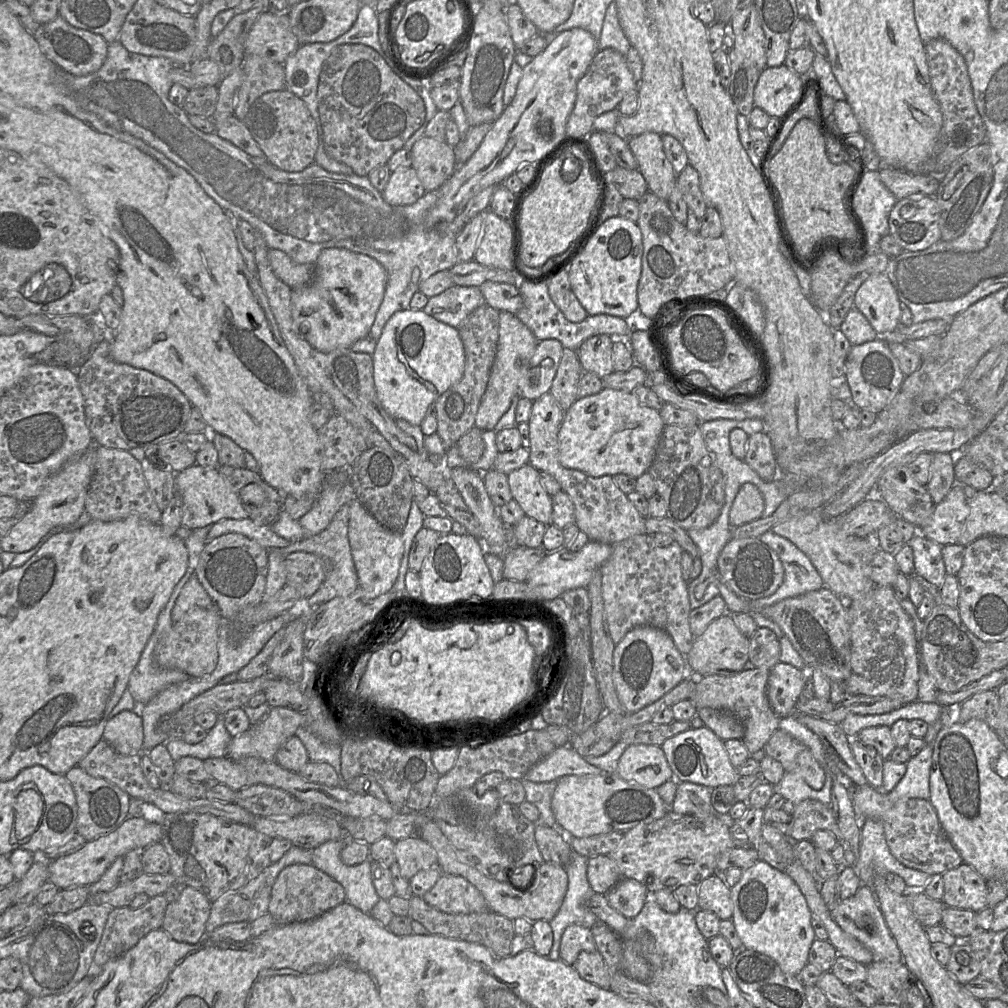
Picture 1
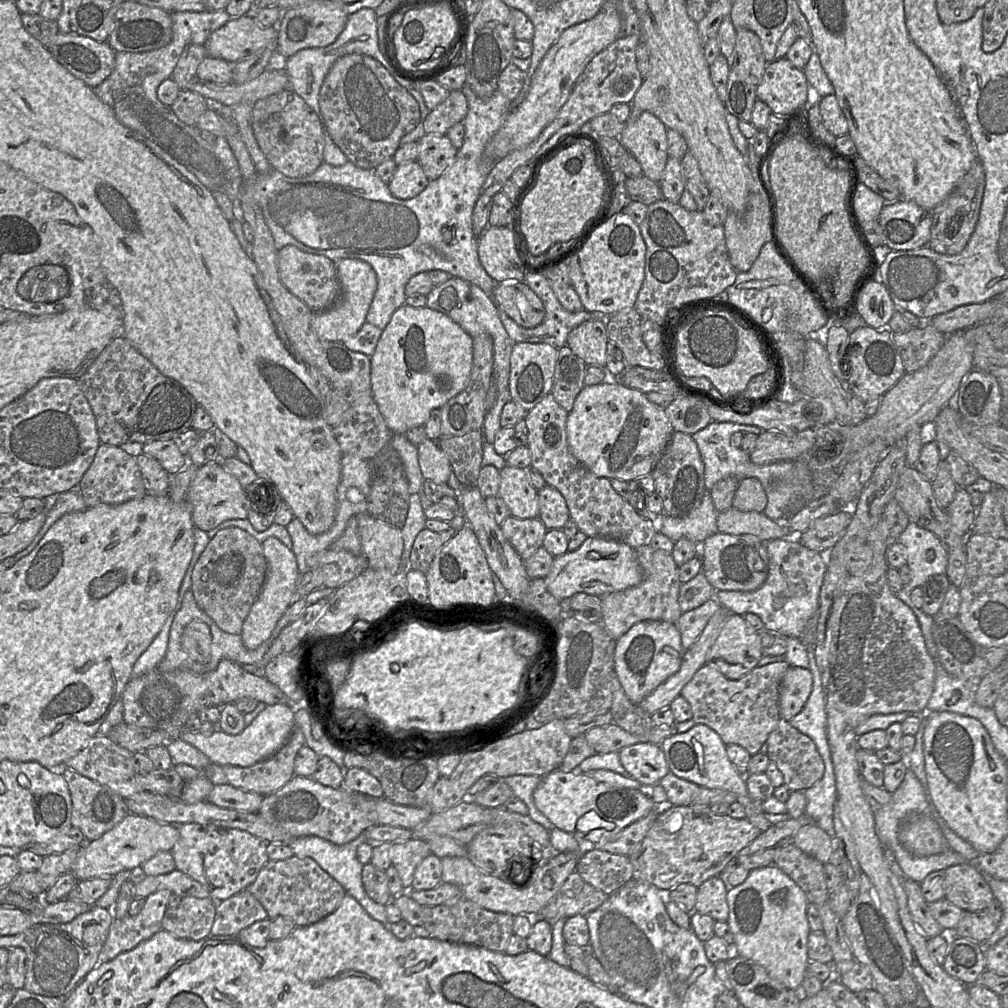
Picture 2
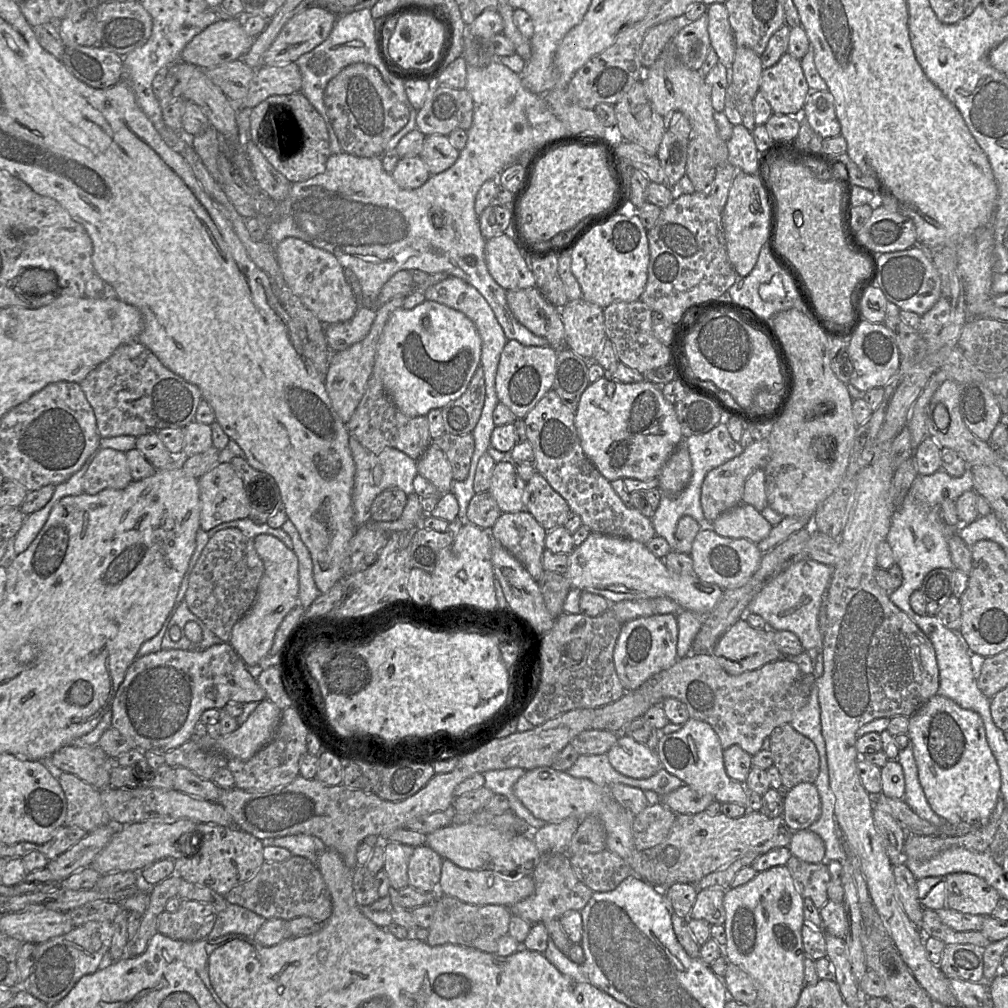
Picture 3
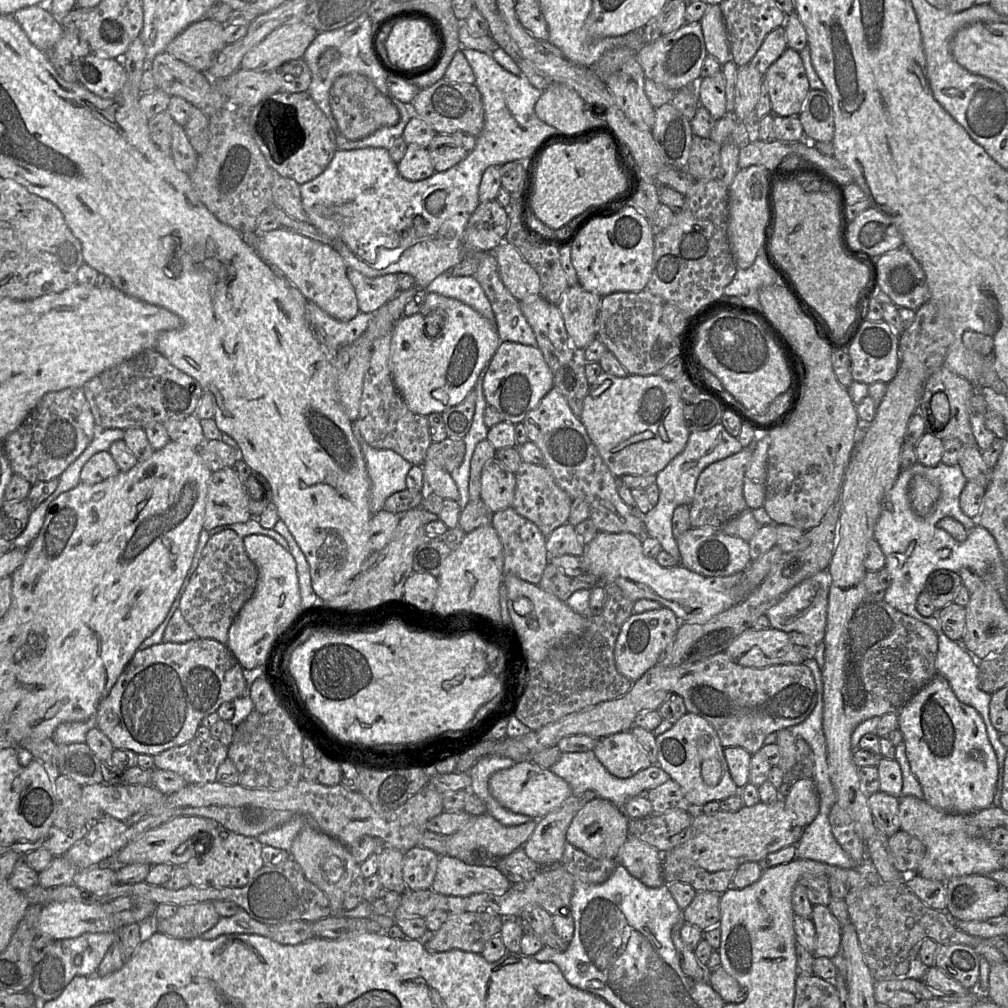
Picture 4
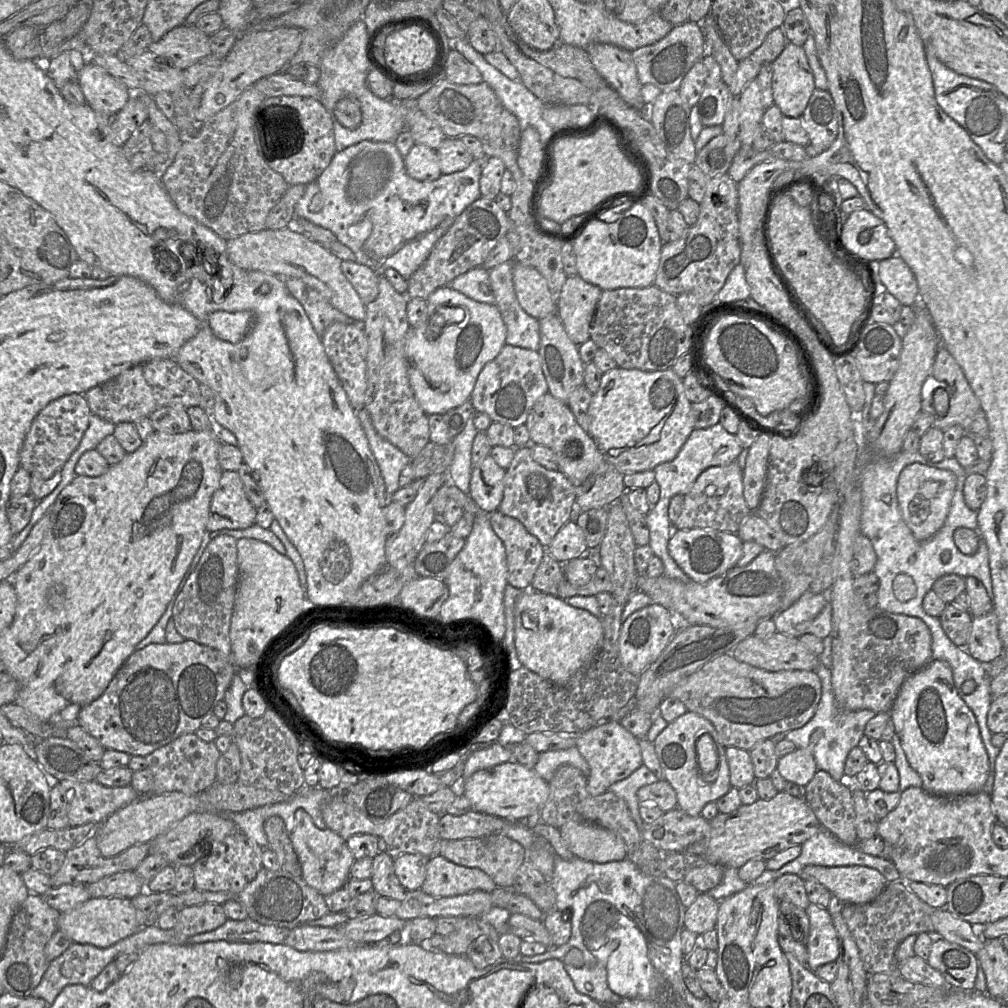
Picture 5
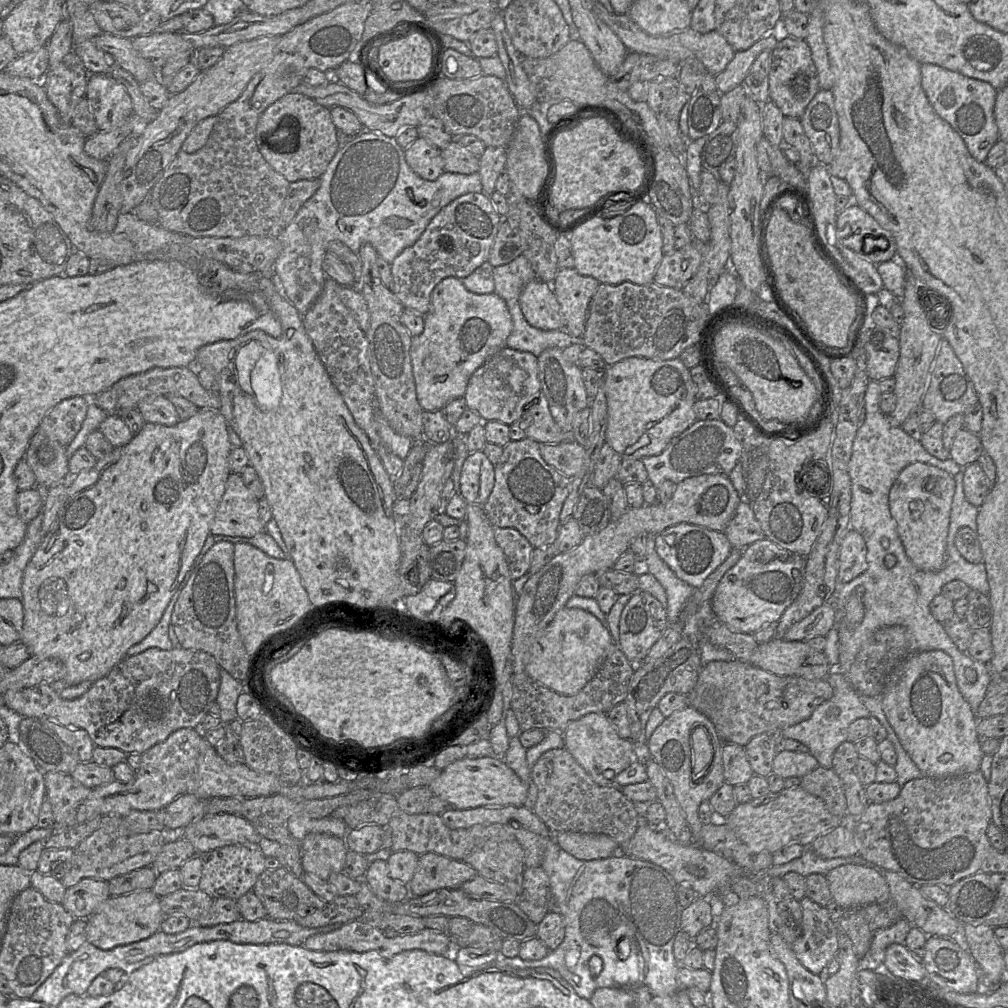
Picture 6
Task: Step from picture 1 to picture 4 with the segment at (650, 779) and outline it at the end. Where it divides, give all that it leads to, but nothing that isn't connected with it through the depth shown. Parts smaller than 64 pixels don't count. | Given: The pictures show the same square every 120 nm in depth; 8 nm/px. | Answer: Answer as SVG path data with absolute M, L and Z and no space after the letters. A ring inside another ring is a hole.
M631 731L599 739L593 752L606 770L618 778L630 778L651 766Z

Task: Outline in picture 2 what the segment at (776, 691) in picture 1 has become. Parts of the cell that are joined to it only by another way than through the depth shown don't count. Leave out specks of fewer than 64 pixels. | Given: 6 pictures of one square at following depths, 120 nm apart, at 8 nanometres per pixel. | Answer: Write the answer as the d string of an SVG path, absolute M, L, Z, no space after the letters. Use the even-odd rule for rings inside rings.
M789 666L780 686L780 716L789 721L803 708L813 685L813 677L809 669Z

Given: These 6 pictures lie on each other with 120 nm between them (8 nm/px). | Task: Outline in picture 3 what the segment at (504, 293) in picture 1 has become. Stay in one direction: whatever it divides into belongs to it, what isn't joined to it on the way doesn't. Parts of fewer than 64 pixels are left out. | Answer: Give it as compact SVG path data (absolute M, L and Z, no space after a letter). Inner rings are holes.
M537 287L506 292L509 308L518 322L547 339L555 350L567 348L560 309L547 301Z

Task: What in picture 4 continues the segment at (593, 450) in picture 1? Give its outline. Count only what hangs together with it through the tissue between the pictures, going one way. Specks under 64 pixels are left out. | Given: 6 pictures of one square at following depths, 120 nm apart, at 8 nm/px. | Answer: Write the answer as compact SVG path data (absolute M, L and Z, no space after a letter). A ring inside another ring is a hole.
M603 371L589 386L580 420L615 477L656 475L684 450L689 439L683 407L674 383L659 374L618 377Z

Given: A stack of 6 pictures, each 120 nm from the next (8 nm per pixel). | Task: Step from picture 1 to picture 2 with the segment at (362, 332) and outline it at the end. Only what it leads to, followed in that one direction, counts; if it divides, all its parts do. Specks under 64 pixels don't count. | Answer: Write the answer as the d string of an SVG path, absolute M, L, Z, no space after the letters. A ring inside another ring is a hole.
M343 259L337 262L337 272L341 283L341 296L329 309L313 312L312 328L326 341L343 341L355 335L366 322L369 307L377 290L377 275L370 264L358 259Z

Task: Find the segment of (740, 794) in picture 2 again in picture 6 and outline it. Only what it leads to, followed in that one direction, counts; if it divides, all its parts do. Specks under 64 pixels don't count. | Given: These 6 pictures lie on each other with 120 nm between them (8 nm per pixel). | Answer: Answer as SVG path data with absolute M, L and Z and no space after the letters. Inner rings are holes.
M688 705L682 710L673 712L669 717L656 728L648 741L648 750L650 758L661 767L666 777L669 779L673 786L674 794L682 808L686 820L690 826L691 833L693 834L693 844L685 846L700 846L700 832L703 824L698 816L698 809L703 801L709 801L714 793L725 782L723 775L723 762L722 762L722 745L723 741L719 738L715 726L712 721L702 712L696 710ZM696 727L705 727L709 733L709 738L713 746L713 761L710 765L709 773L703 777L700 783L695 783L692 780L692 762L691 762L691 741L690 735Z

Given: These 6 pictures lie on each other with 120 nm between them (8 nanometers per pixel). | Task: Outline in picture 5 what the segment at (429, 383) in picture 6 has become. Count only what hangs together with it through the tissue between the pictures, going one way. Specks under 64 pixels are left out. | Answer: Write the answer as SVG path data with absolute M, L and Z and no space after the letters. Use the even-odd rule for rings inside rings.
M444 286L436 289L427 299L426 313L424 313L424 316L419 321L419 323L417 323L415 326L410 326L407 332L407 337L406 337L405 358L406 358L408 377L409 377L410 385L412 387L415 398L418 401L422 410L427 415L431 415L431 414L443 415L450 409L458 407L462 405L465 401L469 400L479 373L488 362L492 361L500 353L503 346L506 344L506 334L507 334L507 329L506 329L505 323L495 304L487 304L487 303L482 303L482 302L472 300L468 298L467 296L465 296L464 294L450 288L449 286ZM439 309L442 309L439 312L440 315L442 311L452 311L452 312L456 312L457 317L448 316L448 318L445 319L446 323L442 327L440 333L436 335L434 339L430 340L427 338L427 330L428 329L432 331L434 330L433 328L430 327L430 320L433 318L435 313Z

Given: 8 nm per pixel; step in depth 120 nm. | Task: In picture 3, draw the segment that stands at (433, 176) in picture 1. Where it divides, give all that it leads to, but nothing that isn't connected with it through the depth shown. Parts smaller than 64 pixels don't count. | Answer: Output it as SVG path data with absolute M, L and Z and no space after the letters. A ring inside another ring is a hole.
M432 134L425 137L420 157L431 175L449 169L458 159L460 151L454 147L449 137Z

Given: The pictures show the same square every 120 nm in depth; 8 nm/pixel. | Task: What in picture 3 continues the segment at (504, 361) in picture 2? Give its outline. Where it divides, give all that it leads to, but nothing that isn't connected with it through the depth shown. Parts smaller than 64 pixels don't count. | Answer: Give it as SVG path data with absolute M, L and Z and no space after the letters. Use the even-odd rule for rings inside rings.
M450 276L447 279L429 287L424 292L424 295L426 297L426 300L438 302L447 307L460 311L464 315L466 315L475 325L482 341L481 367L484 370L486 396L480 419L477 425L475 426L474 430L472 431L472 435L474 437L475 442L475 448L471 459L470 470L467 478L464 481L456 481L453 479L451 491L448 492L453 493L456 497L459 505L457 518L460 519L464 524L465 522L467 522L466 516L469 502L475 495L473 484L477 464L479 462L480 457L485 452L487 452L487 449L490 447L491 434L493 432L493 429L496 427L496 425L493 422L493 411L499 403L499 399L497 397L495 388L495 378L500 356L508 339L506 338L501 325L499 324L492 308L490 307L486 299L479 293L479 291L475 287L473 287L463 279L455 276Z

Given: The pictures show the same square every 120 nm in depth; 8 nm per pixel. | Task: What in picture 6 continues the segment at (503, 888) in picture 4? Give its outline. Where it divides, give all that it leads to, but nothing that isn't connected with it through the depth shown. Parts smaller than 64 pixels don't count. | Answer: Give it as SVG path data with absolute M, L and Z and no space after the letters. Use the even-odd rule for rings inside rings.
M437 853L419 855L415 873L408 883L410 896L420 897L442 888L458 889L477 872L463 861Z

